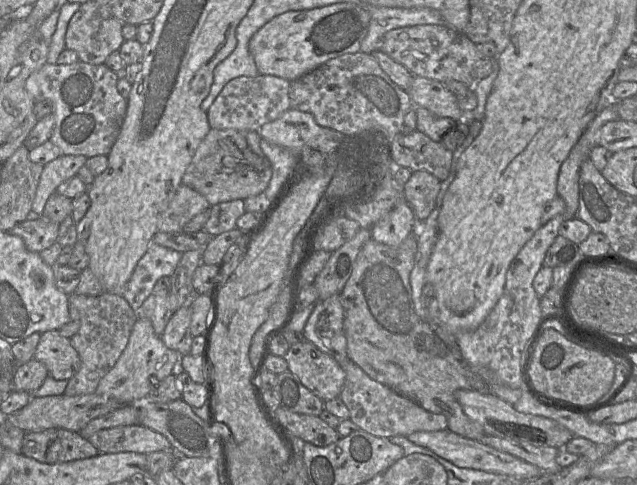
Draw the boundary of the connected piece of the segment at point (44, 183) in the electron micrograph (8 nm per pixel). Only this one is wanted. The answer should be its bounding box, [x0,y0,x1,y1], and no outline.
[31,155,88,215]

